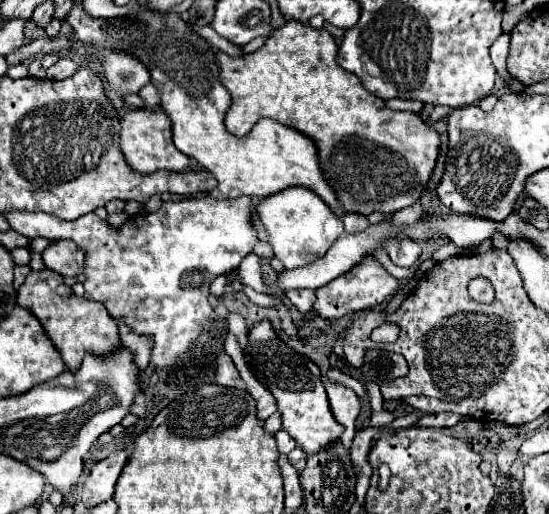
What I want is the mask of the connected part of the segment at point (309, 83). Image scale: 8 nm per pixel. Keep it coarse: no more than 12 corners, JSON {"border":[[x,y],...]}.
{"border":[[287,21],[219,51],[225,125],[261,117],[315,143],[343,211],[421,201],[439,133]]}

